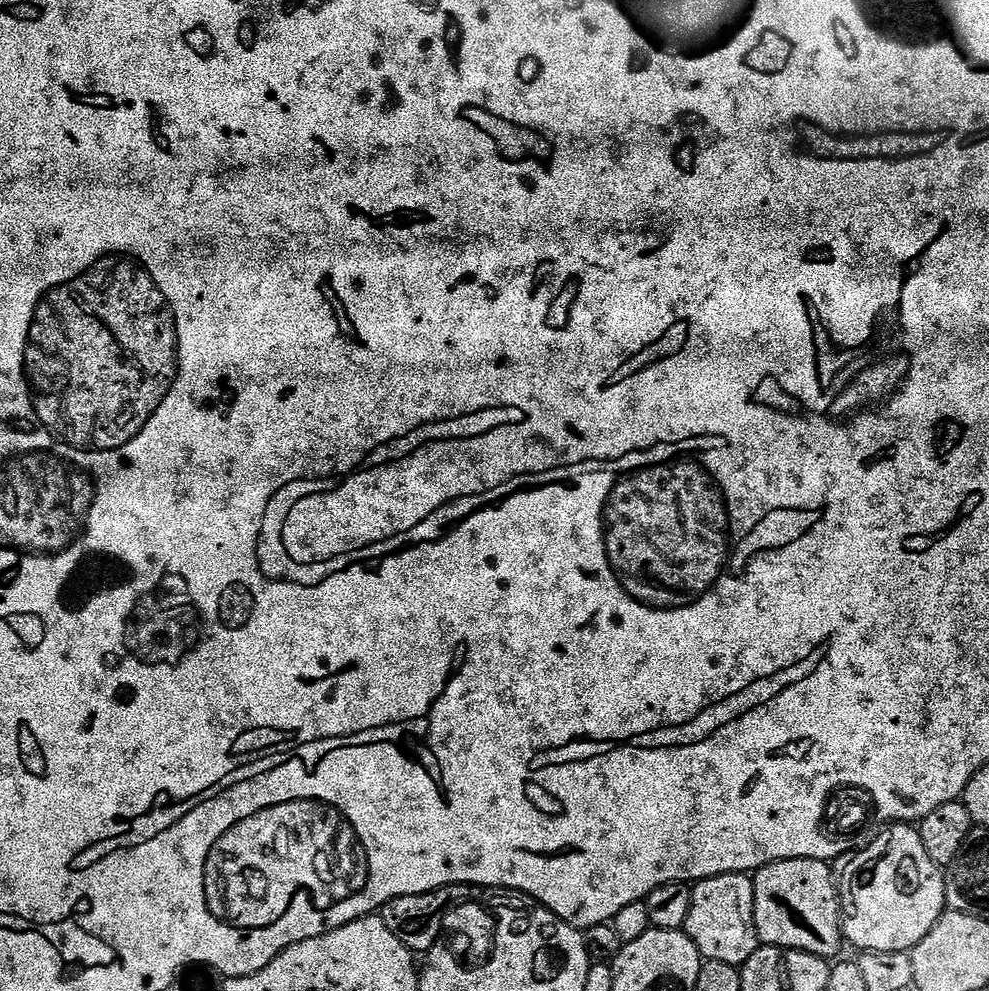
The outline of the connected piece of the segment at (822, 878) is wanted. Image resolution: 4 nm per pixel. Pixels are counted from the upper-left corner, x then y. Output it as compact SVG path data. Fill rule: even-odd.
M798 858L797 860L779 860L773 864L767 864L765 868L757 868L752 876L754 886L754 922L756 923L756 933L760 935L760 943L764 946L774 948L793 948L799 952L809 952L815 956L832 958L832 955L839 950L842 945L842 913L840 911L840 890L837 877L834 875L833 865L826 860L811 860L810 858Z

